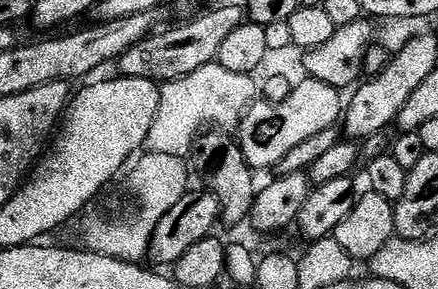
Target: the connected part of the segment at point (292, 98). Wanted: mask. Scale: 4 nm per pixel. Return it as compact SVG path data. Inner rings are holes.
M305 77L289 89L286 100L270 102L256 100L248 107L238 125L240 150L252 165L253 171L268 170L279 167L281 160L292 148L298 148L302 140L326 132L326 128L336 126L342 118L341 91L337 87L319 82L317 78Z

